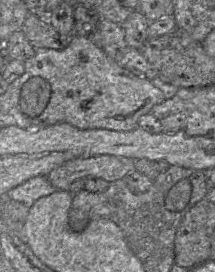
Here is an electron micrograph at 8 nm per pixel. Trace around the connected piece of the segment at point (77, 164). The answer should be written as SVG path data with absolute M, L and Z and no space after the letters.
M112 155L74 158L53 169L46 177L58 191L69 191L71 184L78 179L100 178L109 183L117 180L125 180L125 177L135 170L135 161L130 158Z

